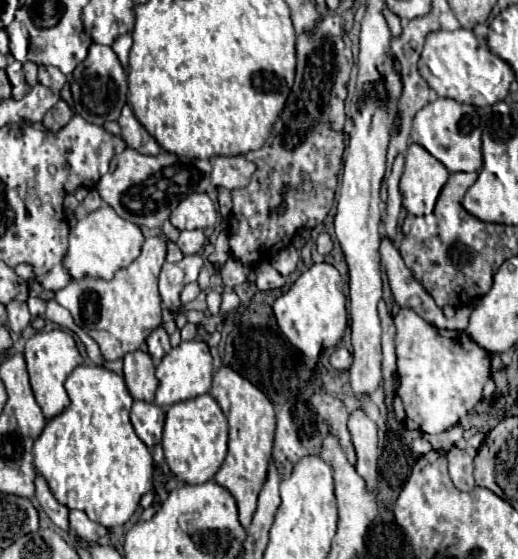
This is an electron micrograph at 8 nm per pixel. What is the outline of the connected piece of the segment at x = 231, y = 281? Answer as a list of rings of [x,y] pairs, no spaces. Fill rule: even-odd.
[[[229,257],[227,263],[221,267],[221,279],[223,279],[225,287],[235,289],[237,285],[243,285],[247,281],[249,271],[251,271],[251,267],[239,263],[239,259],[235,259],[235,257]]]

